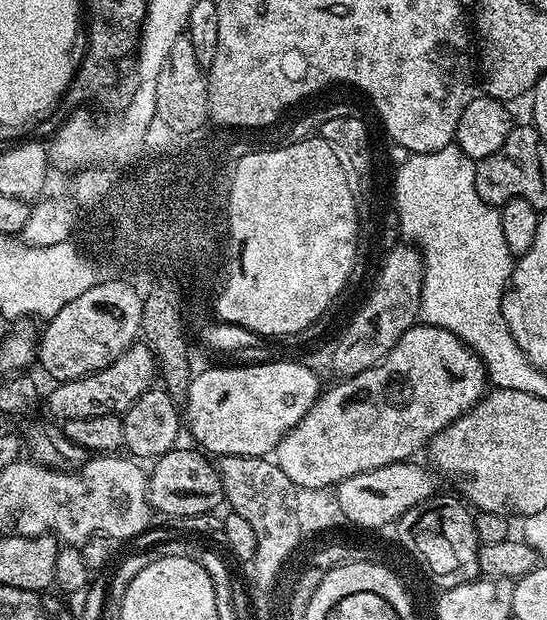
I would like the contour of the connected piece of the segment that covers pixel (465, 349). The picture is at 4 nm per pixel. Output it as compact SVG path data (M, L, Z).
M416 323L404 331L398 346L381 363L337 383L339 385L319 396L304 419L300 419L300 423L296 423L278 444L276 462L299 490L337 487L352 475L397 461L410 461L417 449L425 450L437 433L463 417L488 389L486 368L477 355L459 337L452 335L452 331L425 323Z

